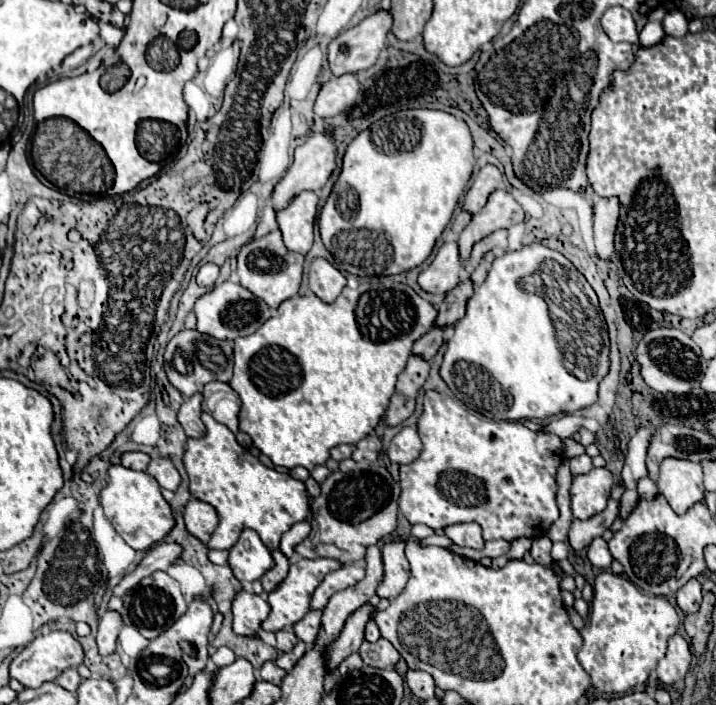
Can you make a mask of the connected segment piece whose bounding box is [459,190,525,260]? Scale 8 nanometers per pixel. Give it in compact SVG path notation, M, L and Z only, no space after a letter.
M495 190L485 208L473 216L473 220L465 226L465 230L461 232L459 238L459 254L461 260L467 260L471 254L471 248L475 242L479 242L481 238L489 236L491 232L499 230L499 228L509 228L513 224L519 224L525 220L525 212L523 208L515 202L515 198L509 192L503 190Z

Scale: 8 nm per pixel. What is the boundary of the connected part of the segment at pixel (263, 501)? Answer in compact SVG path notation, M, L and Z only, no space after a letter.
M205 412L201 420L207 434L203 438L187 440L183 464L189 474L191 494L203 502L209 502L219 512L221 522L207 546L215 550L229 550L235 546L241 530L251 528L259 532L267 548L277 550L281 534L309 516L309 494L305 484L289 474L263 466L235 440L235 434L211 414Z

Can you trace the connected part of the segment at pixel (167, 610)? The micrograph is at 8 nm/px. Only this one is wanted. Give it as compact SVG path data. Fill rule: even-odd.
M155 572L153 576L143 578L125 598L123 598L123 620L127 626L135 626L141 636L145 636L147 640L157 638L159 634L163 634L169 626L173 626L173 622L177 622L185 610L187 610L187 602L181 594L179 582L173 580L167 572Z

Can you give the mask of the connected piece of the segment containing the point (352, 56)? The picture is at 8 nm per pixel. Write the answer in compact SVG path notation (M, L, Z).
M377 12L365 18L355 28L341 32L327 50L327 60L333 76L357 74L371 68L385 48L385 38L389 30L391 14Z

